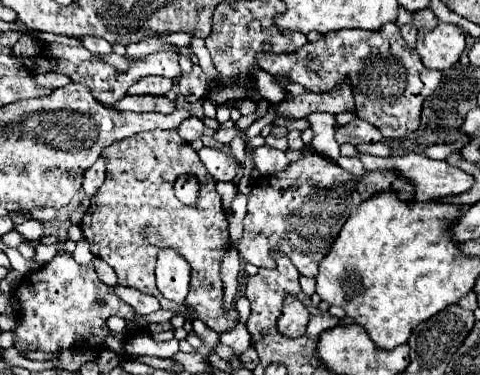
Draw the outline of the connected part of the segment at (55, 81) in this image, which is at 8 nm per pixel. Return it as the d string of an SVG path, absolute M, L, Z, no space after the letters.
M31 71L31 77L33 77L33 81L37 81L37 85L41 85L41 87L47 87L47 89L53 89L53 87L67 85L67 83L71 81L67 75L61 75L61 73L47 73L47 75L41 75L41 73L35 73L35 71Z

